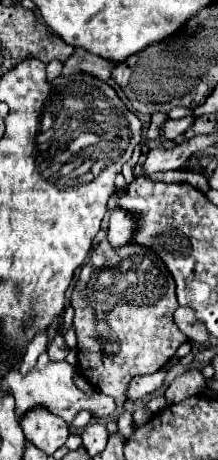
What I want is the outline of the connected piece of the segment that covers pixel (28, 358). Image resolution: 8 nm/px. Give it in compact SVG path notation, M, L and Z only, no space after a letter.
M37 333L37 337L27 345L27 351L25 351L25 359L21 361L21 373L27 373L33 369L37 357L47 349L47 333Z

